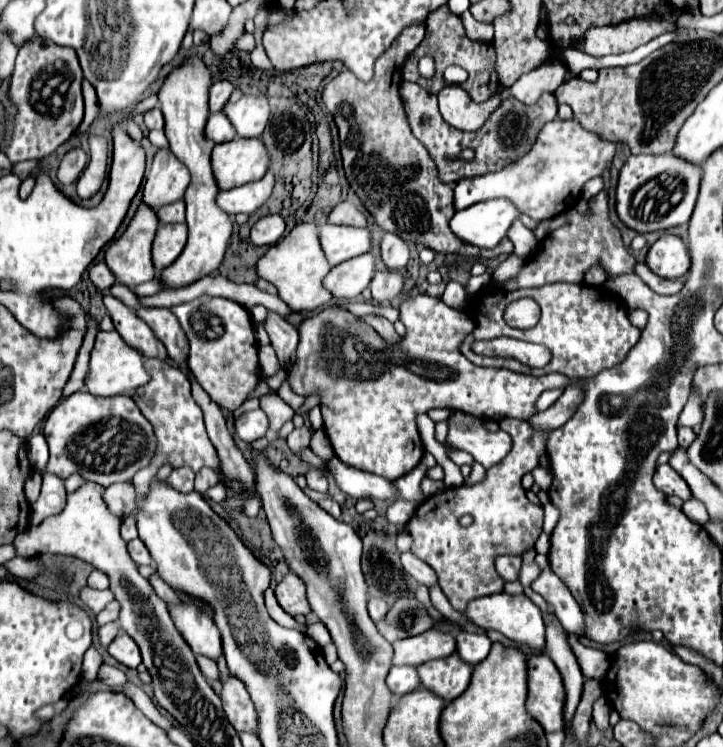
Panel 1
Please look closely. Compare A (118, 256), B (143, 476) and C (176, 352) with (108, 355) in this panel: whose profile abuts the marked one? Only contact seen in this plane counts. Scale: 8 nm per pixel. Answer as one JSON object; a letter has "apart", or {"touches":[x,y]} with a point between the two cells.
{"A":"apart","B":{"touches":[148,375]},"C":"apart"}

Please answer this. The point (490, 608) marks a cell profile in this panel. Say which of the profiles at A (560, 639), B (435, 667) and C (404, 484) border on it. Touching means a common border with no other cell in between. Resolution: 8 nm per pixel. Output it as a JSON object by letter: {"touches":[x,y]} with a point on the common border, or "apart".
{"A":{"touches":[545,636]},"B":"apart","C":"apart"}

